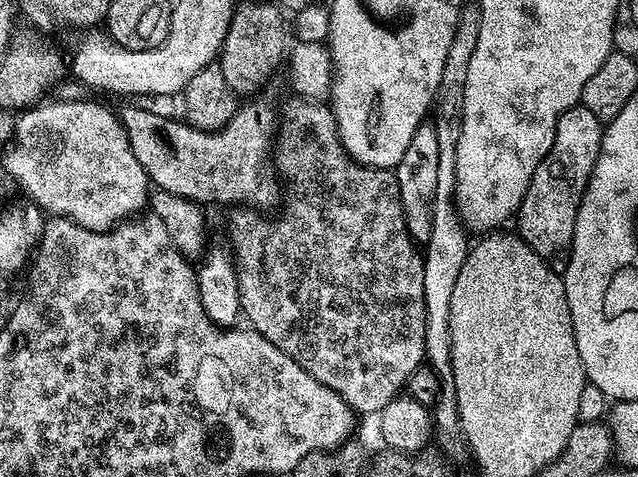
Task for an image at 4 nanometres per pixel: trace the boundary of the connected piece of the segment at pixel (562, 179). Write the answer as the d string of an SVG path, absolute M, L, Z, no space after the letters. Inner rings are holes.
M575 106L563 112L558 119L552 146L540 166L536 166L522 205L518 207L517 235L555 270L565 269L574 237L576 214L600 154L603 131L603 121L598 120L592 110Z

